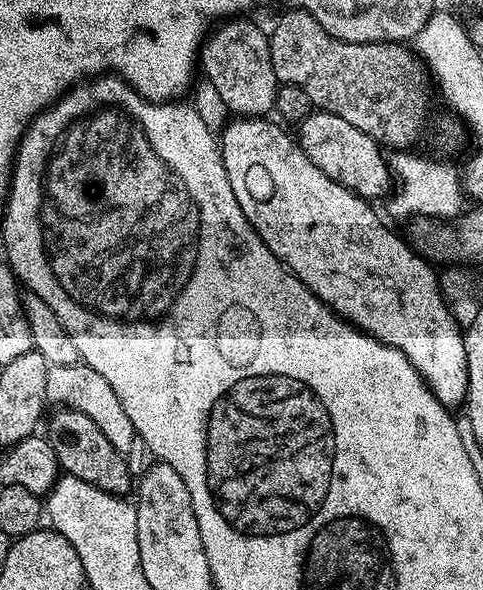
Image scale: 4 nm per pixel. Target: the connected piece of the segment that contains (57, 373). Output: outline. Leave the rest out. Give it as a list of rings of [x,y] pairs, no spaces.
[[[80,362],[73,366],[48,367],[45,394],[52,405],[76,408],[81,414],[93,418],[93,422],[97,422],[97,427],[101,429],[101,434],[113,442],[118,452],[130,453],[130,448],[137,444],[135,427],[133,422],[129,422],[129,414],[125,414],[125,406],[121,406],[121,398],[113,394],[113,386],[109,386],[109,382],[105,382],[105,378],[88,364]]]

